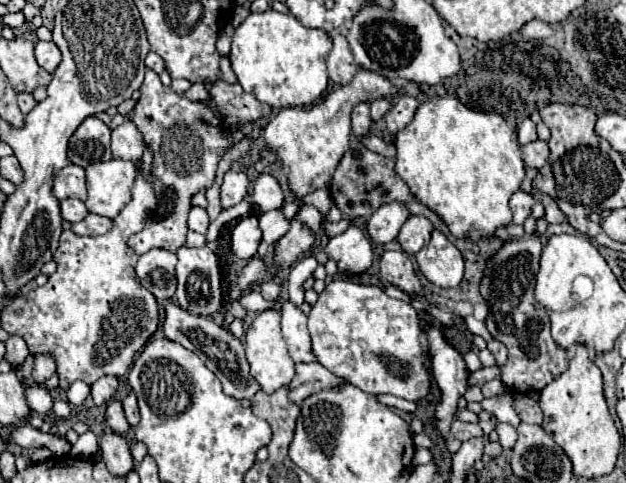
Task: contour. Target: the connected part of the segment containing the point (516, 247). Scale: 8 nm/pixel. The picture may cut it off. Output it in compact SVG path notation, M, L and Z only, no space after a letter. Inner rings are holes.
M537 234L523 240L511 240L487 262L487 270L481 280L481 296L489 306L487 328L491 336L501 340L509 350L509 358L501 366L501 380L513 392L539 392L559 378L569 366L567 352L553 342L549 316L545 314L545 308L537 304L533 292L541 250L543 246Z

